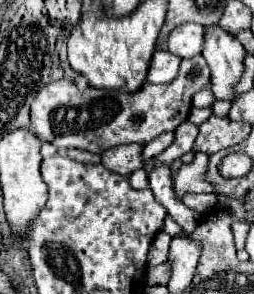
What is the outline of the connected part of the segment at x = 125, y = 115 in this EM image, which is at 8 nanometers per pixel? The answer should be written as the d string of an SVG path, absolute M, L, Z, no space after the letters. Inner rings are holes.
M202 55L182 59L180 71L174 81L164 85L144 83L142 91L134 95L122 95L122 91L102 91L88 87L80 91L76 83L54 81L42 87L30 107L30 127L34 133L56 147L80 147L92 153L104 153L116 145L128 143L150 143L160 133L174 131L182 121L188 119L192 97L210 81L210 69Z

